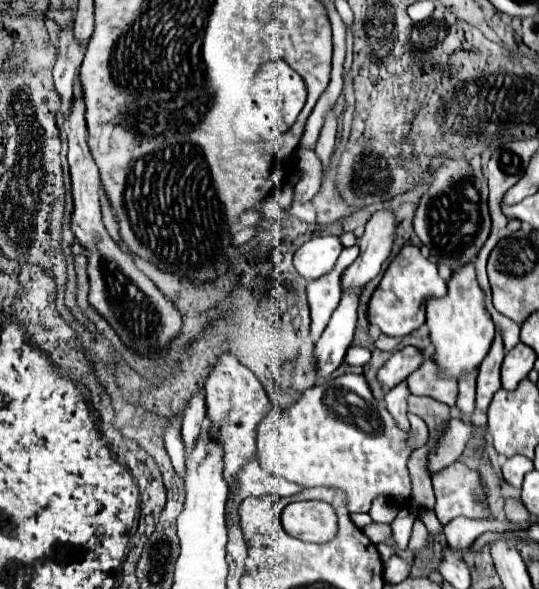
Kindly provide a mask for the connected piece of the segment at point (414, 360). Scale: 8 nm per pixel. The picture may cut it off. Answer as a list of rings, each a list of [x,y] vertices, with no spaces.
[[[406,346],[398,352],[392,354],[392,358],[378,370],[378,380],[380,384],[390,390],[396,384],[400,384],[402,380],[406,380],[414,370],[418,370],[424,362],[424,354],[422,350],[414,348],[414,346]]]

